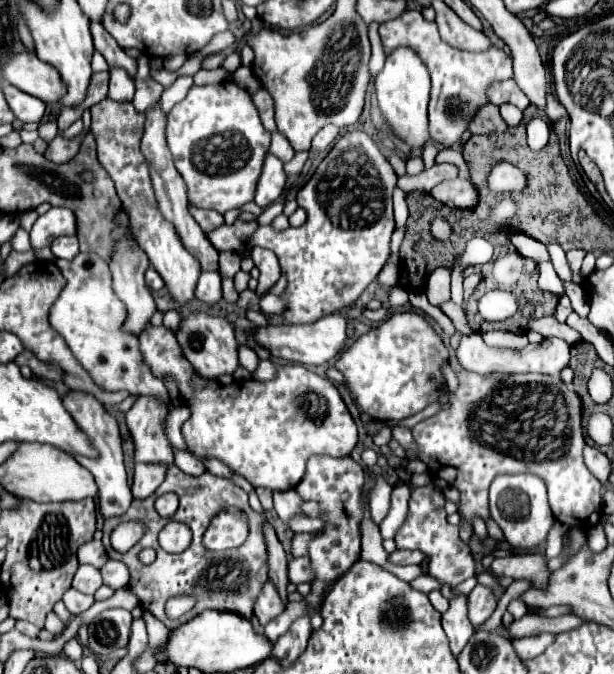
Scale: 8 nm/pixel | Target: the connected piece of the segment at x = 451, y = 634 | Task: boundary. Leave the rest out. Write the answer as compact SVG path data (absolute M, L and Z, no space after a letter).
M448 585L441 588L441 593L449 598L449 610L443 614L441 622L443 622L443 630L449 638L449 646L453 656L459 656L461 650L465 648L465 644L471 640L471 636L475 634L475 628L471 626L471 622L467 620L467 598L453 598L453 592Z

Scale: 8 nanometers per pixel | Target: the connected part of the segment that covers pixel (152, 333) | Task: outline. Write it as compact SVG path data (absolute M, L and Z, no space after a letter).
M147 326L143 336L139 336L139 350L143 362L149 366L151 374L159 380L173 380L179 390L181 402L191 410L189 420L183 424L183 438L187 448L195 452L195 456L211 456L223 460L231 470L243 478L247 478L255 488L269 490L291 490L305 474L305 462L313 454L329 454L329 456L349 456L357 444L357 426L339 396L337 388L329 378L321 378L315 372L307 370L301 364L279 364L277 374L269 382L261 380L237 380L233 384L217 384L209 380L203 388L195 388L191 380L195 372L187 358L183 356L173 332L165 326Z

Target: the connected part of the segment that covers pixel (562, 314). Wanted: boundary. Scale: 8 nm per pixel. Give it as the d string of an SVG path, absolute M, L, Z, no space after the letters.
M563 296L561 300L559 300L559 308L555 310L555 314L553 314L553 318L557 320L557 322L565 322L565 318L571 314L573 310L571 310L571 304L569 304L569 298L567 296Z

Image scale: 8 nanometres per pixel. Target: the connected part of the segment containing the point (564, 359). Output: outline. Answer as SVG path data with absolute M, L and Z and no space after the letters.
M471 334L471 336L461 336L459 348L455 350L457 362L461 368L479 372L479 374L489 374L489 372L537 372L537 374L553 374L557 376L563 368L569 366L569 344L563 338L549 336L539 344L527 344L523 350L495 350L489 348L481 334Z

